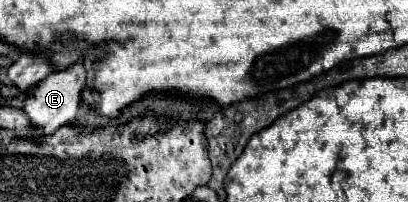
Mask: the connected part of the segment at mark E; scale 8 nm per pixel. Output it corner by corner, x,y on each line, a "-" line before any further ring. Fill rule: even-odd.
78,60
78,74
72,66
68,66
66,70
58,70
58,72
52,72
48,78
44,78
30,94
28,94
28,100
24,104
24,110
30,118
30,122
34,126
40,126
40,128
46,128
46,134
52,134
56,132
60,126
64,124
70,124
76,114
78,114
78,108
82,104
82,90
84,90
84,84
86,84
86,68
82,64
82,60

